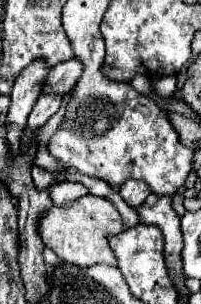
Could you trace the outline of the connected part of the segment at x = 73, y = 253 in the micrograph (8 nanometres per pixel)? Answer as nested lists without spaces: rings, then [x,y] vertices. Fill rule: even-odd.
[[[81,196],[73,204],[67,206],[51,206],[39,218],[39,236],[47,248],[51,248],[63,262],[71,262],[75,266],[93,266],[93,264],[117,264],[115,254],[109,248],[107,236],[119,234],[125,230],[125,224],[117,212],[117,208],[107,198],[99,196]]]

